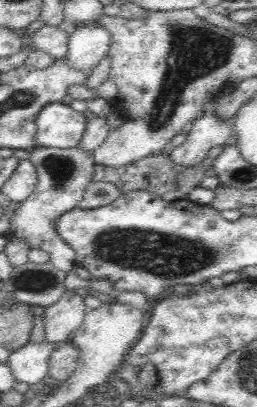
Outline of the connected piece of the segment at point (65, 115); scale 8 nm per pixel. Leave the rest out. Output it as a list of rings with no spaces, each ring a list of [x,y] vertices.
[[[52,102],[36,114],[36,147],[74,148],[82,138],[89,114],[74,111],[70,105]]]

